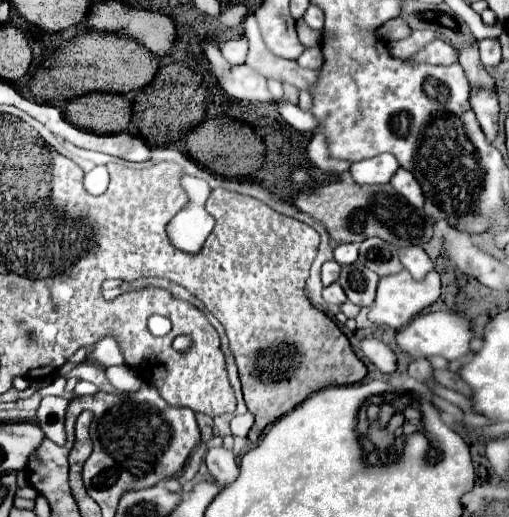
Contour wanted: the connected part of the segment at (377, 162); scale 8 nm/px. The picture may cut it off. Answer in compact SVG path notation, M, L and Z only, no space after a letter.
M379 154L351 166L351 174L357 184L387 184L397 170L399 162L393 158L393 154Z

